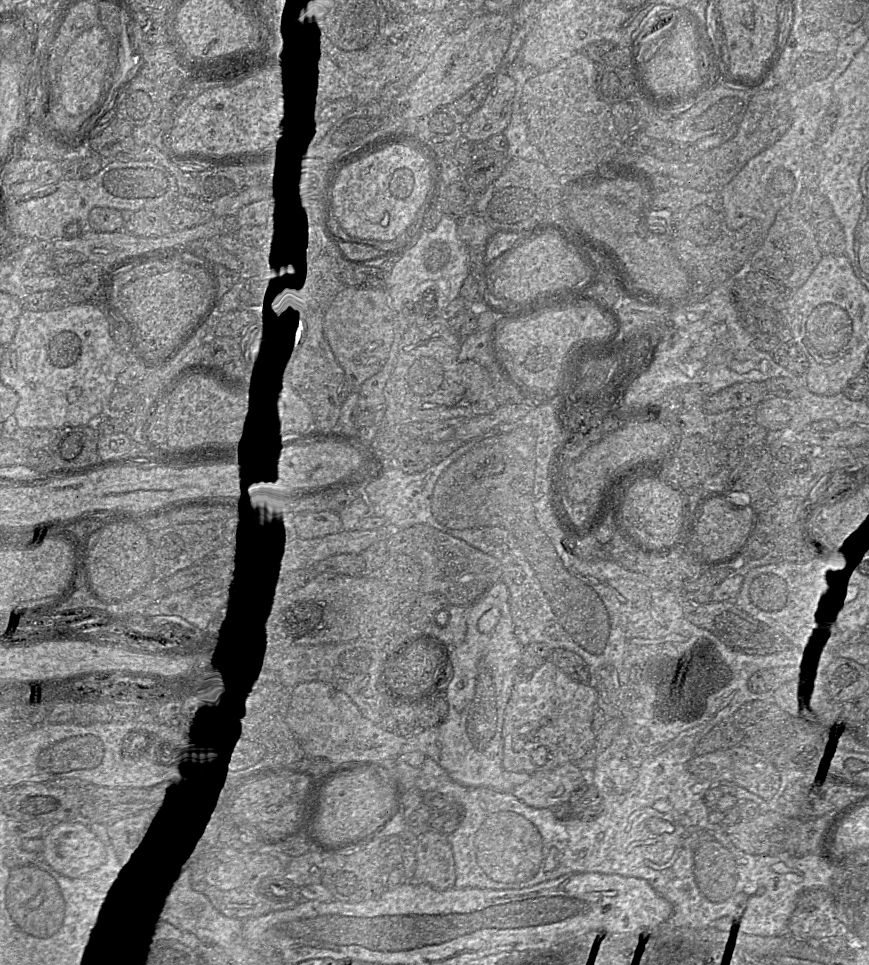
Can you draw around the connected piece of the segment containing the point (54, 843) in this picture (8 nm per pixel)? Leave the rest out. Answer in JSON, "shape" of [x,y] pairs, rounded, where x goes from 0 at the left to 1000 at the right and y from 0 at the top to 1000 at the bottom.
{"shape":[[[99,851],[61,853],[49,873],[48,888],[52,893],[64,904],[79,910],[90,910],[110,902],[122,888],[120,875],[104,860]]]}

